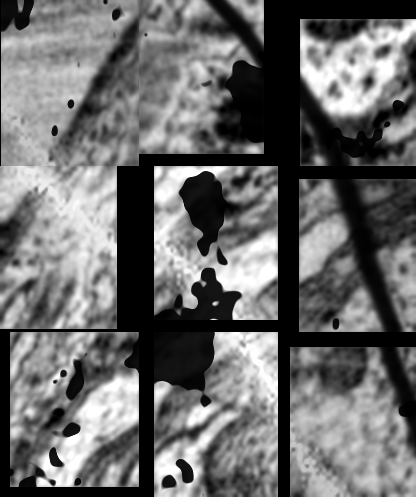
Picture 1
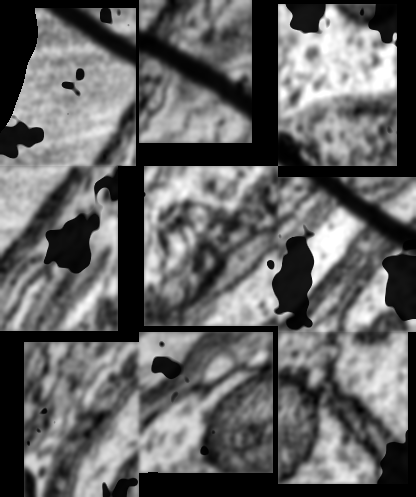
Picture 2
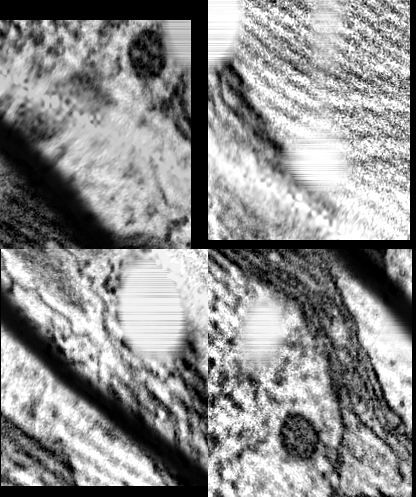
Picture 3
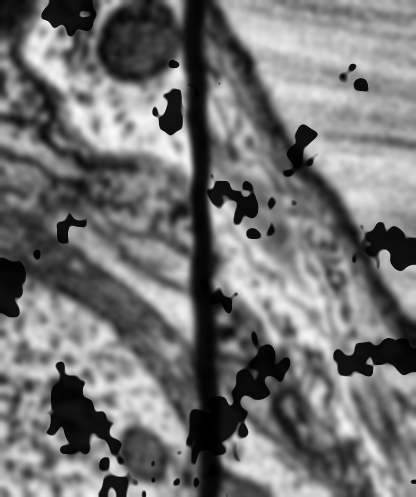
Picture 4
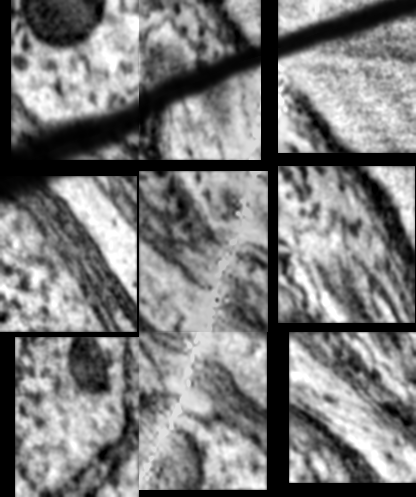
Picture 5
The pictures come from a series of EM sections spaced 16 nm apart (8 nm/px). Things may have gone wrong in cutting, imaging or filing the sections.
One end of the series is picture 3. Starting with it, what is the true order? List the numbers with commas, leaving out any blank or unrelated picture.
3, 1, 4, 2, 5

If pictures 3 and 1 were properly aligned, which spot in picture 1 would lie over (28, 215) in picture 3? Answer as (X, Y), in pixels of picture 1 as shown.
(381, 200)

